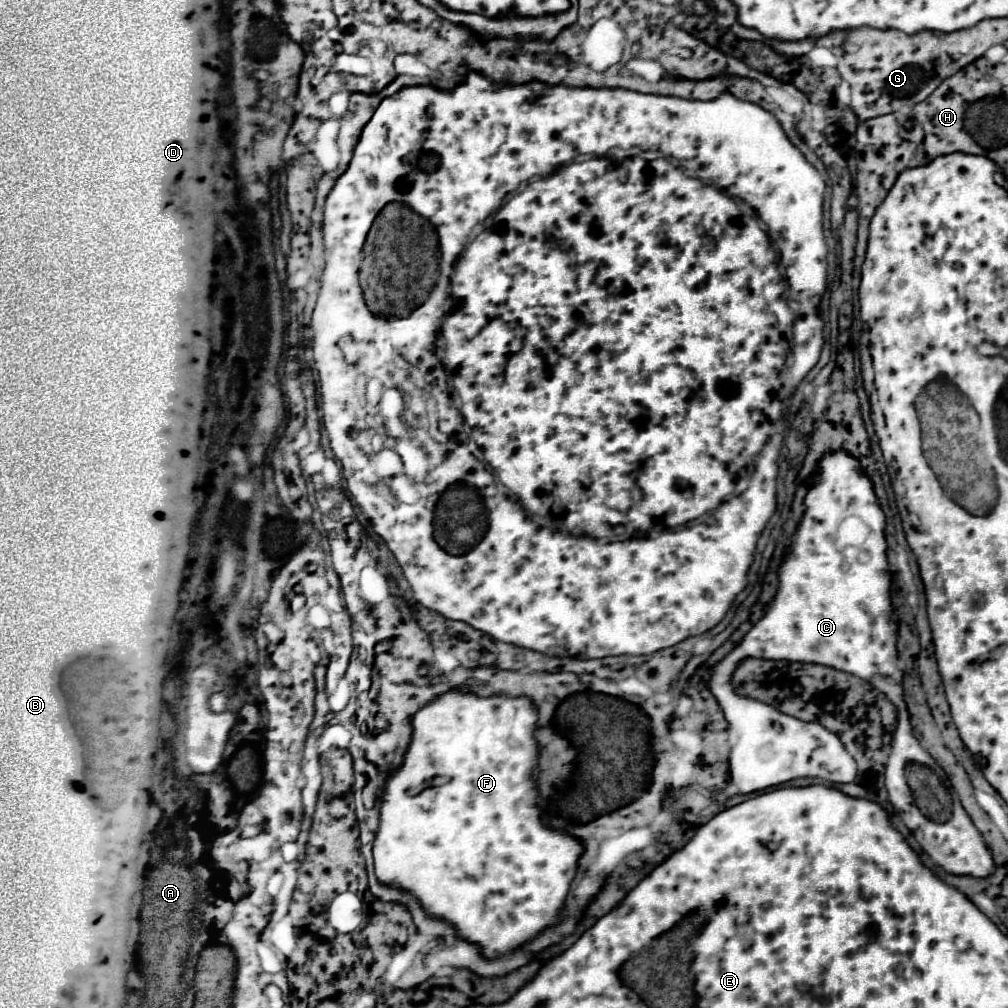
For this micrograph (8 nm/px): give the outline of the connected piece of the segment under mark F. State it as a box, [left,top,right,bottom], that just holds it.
[372,689,584,959]

